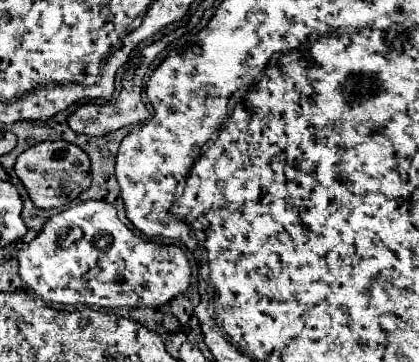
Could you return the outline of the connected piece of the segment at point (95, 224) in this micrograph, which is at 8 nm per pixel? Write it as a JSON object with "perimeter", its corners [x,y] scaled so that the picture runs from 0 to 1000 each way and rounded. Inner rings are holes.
{"perimeter":[[[208,552],[155,586],[122,597],[84,663],[60,674],[41,696],[45,762],[55,785],[93,818],[103,834],[146,834],[146,840],[217,840],[236,851],[337,851],[337,845],[389,845],[418,818],[446,807],[456,790],[456,735],[432,680],[375,674],[317,646],[284,602],[270,564],[251,552]],[[189,624],[198,657],[174,669],[165,685],[141,674],[141,657],[165,641],[165,630]],[[222,740],[236,740],[236,757],[212,757]]]}

